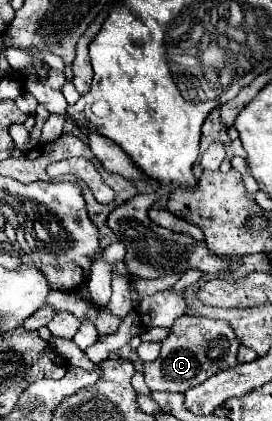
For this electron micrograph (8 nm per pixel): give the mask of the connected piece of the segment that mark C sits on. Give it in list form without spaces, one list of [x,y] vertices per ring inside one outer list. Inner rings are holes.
[[[200,316],[178,318],[168,338],[162,342],[160,356],[154,362],[144,364],[146,386],[158,392],[186,392],[188,388],[204,382],[204,378],[236,366],[238,346],[240,342],[226,320],[210,320]]]

